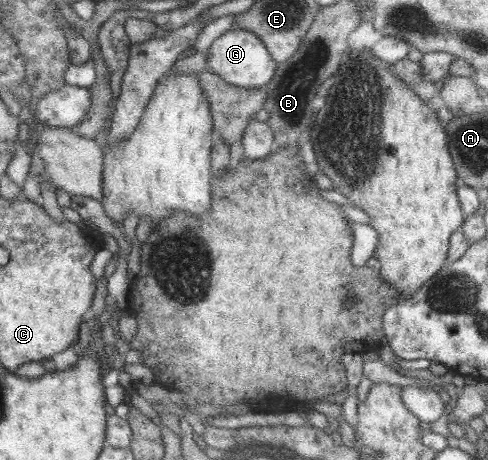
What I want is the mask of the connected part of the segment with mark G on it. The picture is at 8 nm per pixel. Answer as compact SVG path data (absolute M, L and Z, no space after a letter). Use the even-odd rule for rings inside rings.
M230 28L211 42L205 54L205 64L209 66L211 73L217 74L228 84L238 88L259 88L270 80L277 62L272 60L266 47L254 33L241 28Z

